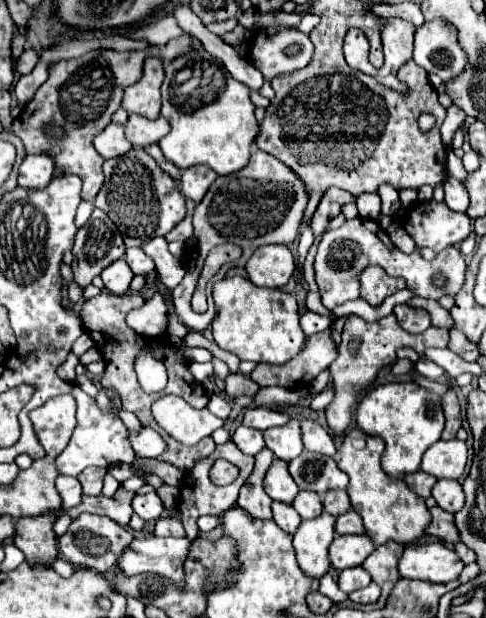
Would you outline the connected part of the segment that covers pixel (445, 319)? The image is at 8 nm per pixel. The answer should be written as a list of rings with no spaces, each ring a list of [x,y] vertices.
[[[409,299],[407,303],[409,303],[411,307],[421,307],[421,309],[425,309],[425,311],[431,315],[431,325],[435,325],[435,327],[445,327],[445,329],[449,329],[451,323],[453,323],[449,311],[445,311],[443,307],[439,307],[437,301],[431,301],[431,299]]]

